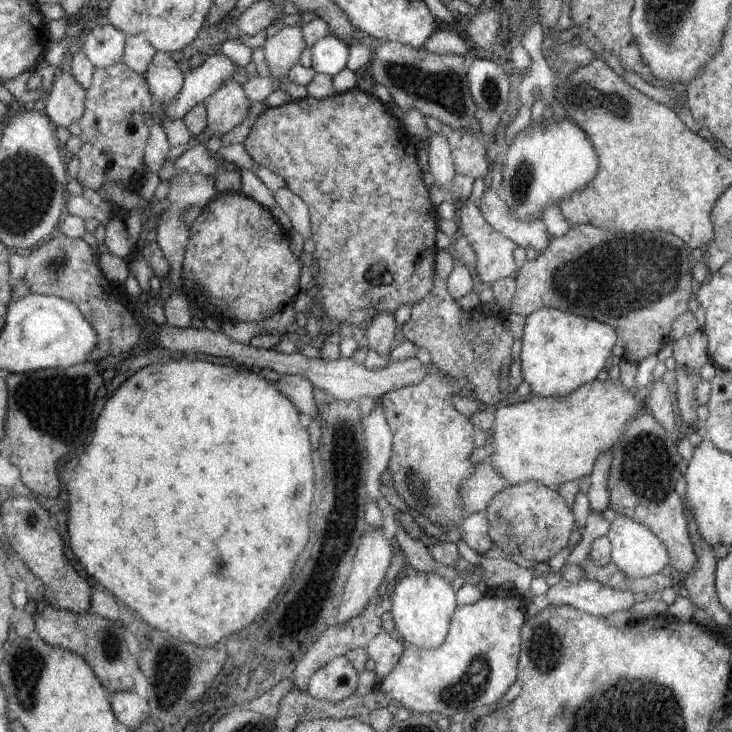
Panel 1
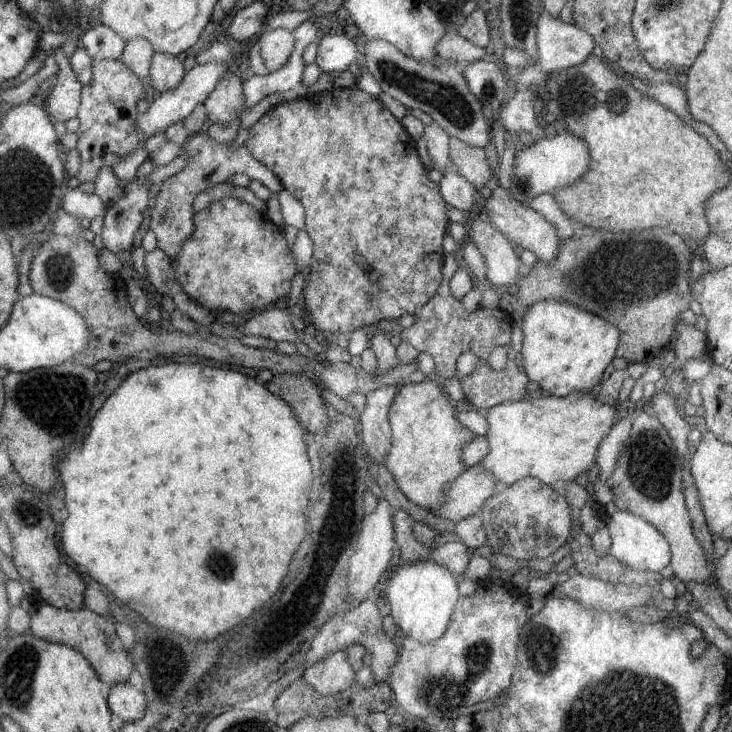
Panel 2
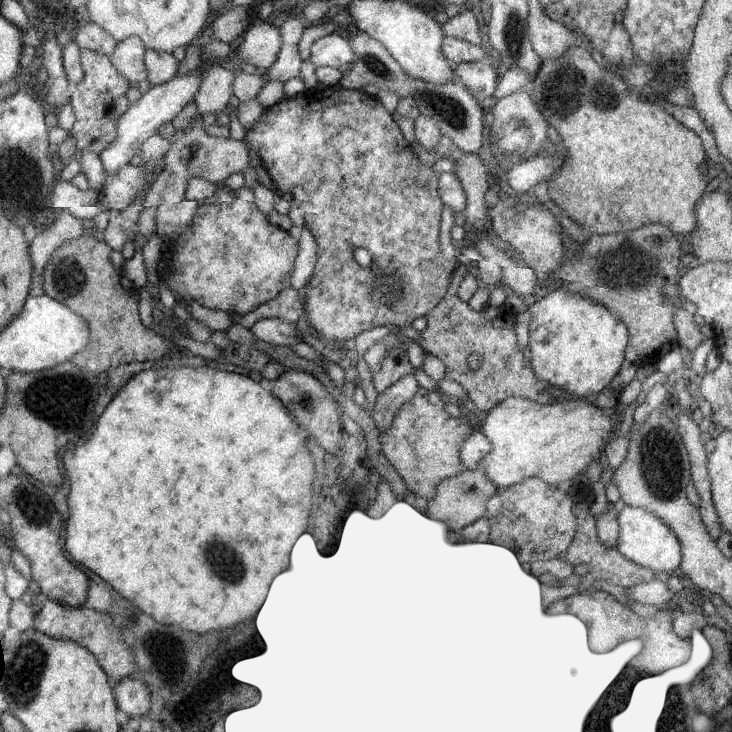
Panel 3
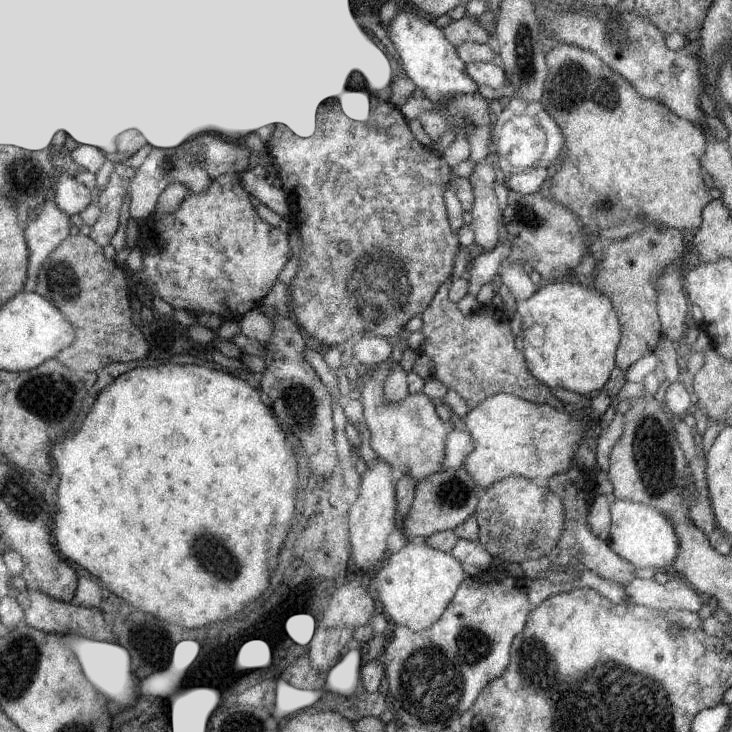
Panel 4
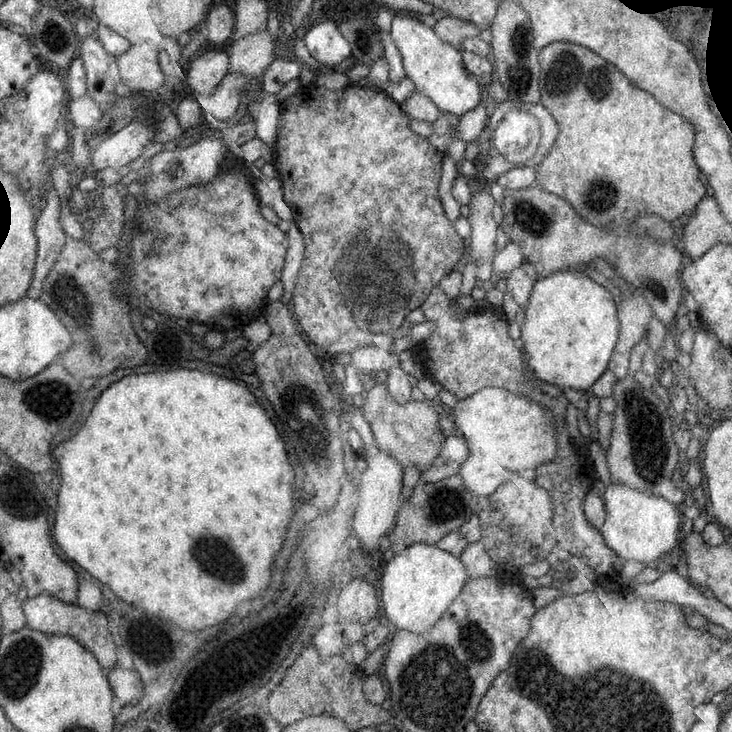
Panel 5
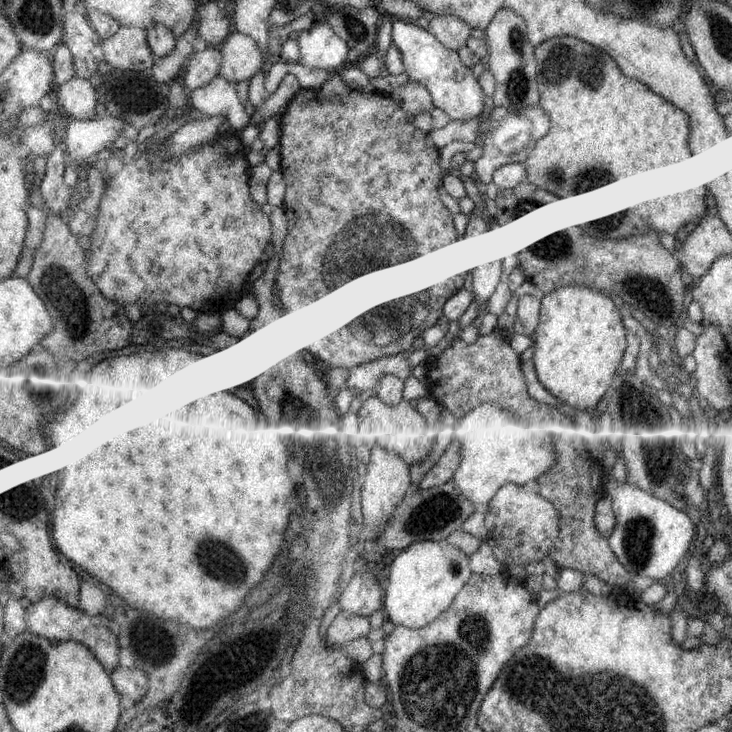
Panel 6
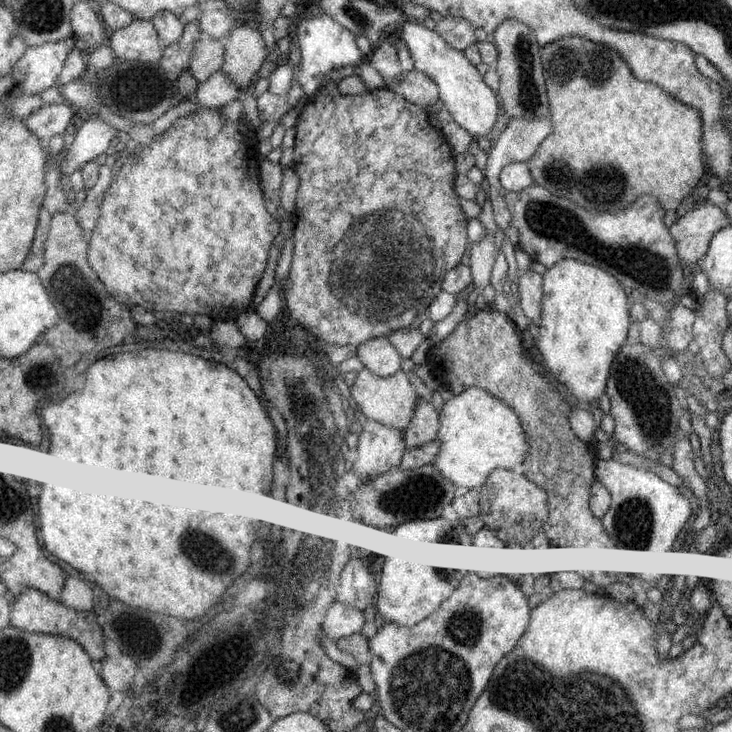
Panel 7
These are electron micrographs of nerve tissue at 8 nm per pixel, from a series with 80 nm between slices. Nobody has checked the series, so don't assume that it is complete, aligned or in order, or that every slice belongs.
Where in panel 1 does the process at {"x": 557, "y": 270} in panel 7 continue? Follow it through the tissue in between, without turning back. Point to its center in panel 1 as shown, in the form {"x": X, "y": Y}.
{"x": 559, "y": 351}

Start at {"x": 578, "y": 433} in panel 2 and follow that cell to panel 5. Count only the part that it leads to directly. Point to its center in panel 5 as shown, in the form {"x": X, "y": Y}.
{"x": 496, "y": 430}

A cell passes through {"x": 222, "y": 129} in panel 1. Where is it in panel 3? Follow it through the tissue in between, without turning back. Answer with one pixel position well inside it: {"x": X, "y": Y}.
{"x": 216, "y": 89}

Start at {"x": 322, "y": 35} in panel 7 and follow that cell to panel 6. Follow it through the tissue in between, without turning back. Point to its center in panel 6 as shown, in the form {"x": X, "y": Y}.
{"x": 319, "y": 48}

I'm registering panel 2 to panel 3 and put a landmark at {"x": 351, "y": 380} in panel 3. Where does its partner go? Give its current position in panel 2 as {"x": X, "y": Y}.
{"x": 343, "y": 379}

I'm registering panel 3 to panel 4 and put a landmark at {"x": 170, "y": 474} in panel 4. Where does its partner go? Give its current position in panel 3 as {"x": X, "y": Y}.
{"x": 178, "y": 475}

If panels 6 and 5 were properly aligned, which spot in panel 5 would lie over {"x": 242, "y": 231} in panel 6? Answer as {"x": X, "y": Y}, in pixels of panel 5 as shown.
{"x": 256, "y": 249}

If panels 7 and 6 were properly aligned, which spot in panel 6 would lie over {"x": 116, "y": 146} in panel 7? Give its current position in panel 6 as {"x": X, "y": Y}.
{"x": 106, "y": 149}

